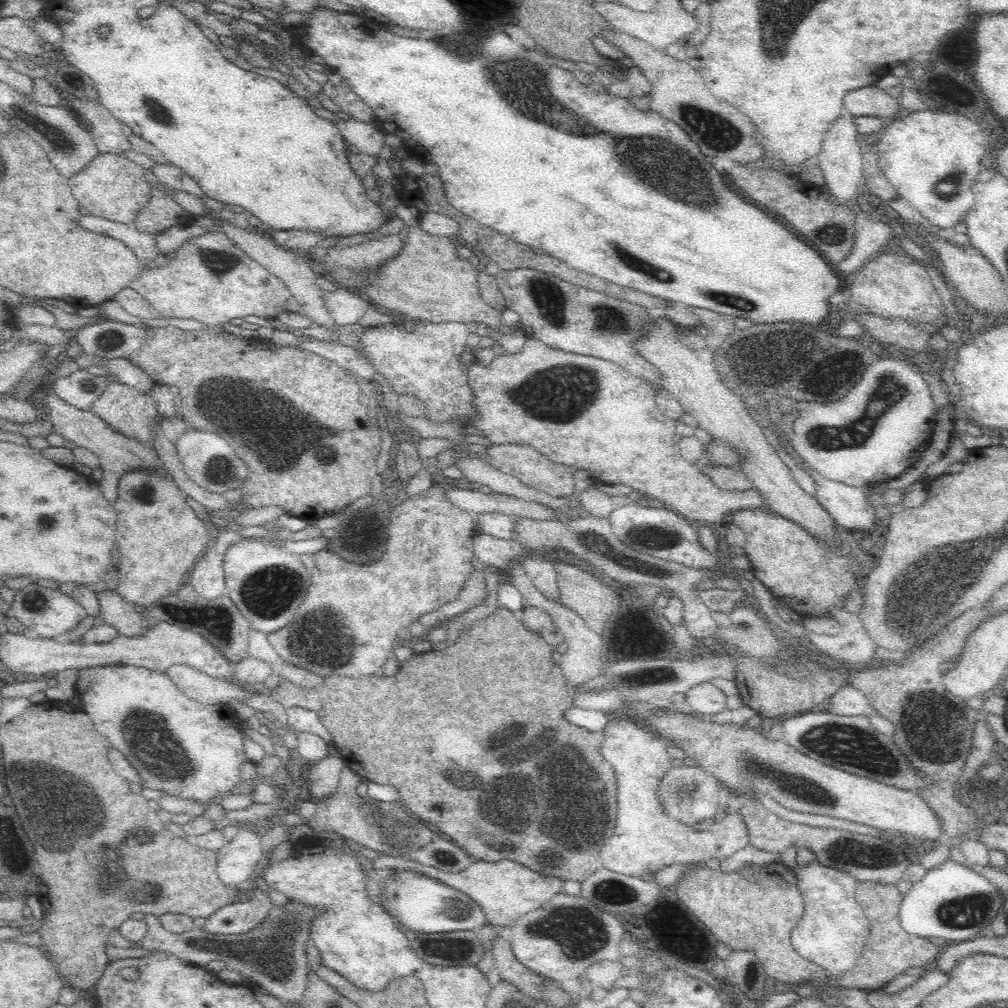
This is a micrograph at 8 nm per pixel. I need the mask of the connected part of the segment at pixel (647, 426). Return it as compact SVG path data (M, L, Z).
M528 339L524 348L520 352L516 352L516 354L504 352L501 355L496 355L487 366L478 365L474 362L474 364L468 368L468 372L466 372L466 381L468 381L468 386L470 386L472 393L474 393L474 405L476 405L476 414L468 420L467 425L478 429L478 431L481 432L480 435L486 438L488 443L492 445L514 443L530 446L550 459L551 462L562 464L566 467L574 466L578 469L590 470L594 482L630 486L634 494L636 494L636 492L648 494L648 496L660 500L660 502L668 507L668 510L673 511L680 517L690 522L698 522L710 528L722 528L724 515L730 515L739 509L764 508L766 504L766 500L763 499L762 493L759 490L754 488L734 492L730 492L726 489L722 490L712 482L706 472L699 471L695 465L688 463L680 453L678 447L679 436L676 432L674 421L664 416L664 413L658 410L657 402L654 402L658 390L645 380L630 374L630 371L613 362L586 354L564 352L563 350L552 348L536 339Z

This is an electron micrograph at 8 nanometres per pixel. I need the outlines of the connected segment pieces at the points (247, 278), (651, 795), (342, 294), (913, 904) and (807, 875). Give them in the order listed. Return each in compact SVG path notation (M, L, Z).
M212 229L208 232L202 234L202 236L191 238L185 242L184 246L175 250L176 256L174 256L174 260L170 261L166 266L158 267L156 269L145 269L145 264L142 265L142 272L140 276L131 282L128 287L132 288L134 291L141 294L148 303L151 304L155 310L159 310L164 318L168 320L177 320L178 318L193 318L202 324L207 324L210 328L215 329L216 326L220 326L220 330L222 330L222 325L225 322L229 322L232 318L240 318L243 319L245 316L261 316L262 318L269 319L271 321L276 321L276 316L285 310L284 303L288 298L290 298L291 292L288 290L288 287L282 282L282 280L278 279L278 277L270 274L270 272L266 271L261 264L252 260L248 255L246 255L240 248L237 248L234 245L234 241L228 239L224 233L220 230Z
M628 720L610 722L604 728L602 736L604 736L604 742L602 742L600 752L606 758L606 762L610 762L610 765L614 768L616 782L618 782L618 824L616 824L614 836L606 841L606 846L602 846L600 852L602 867L606 867L612 872L618 872L628 876L649 878L659 870L665 869L674 863L694 863L702 865L704 862L712 859L722 862L749 843L748 829L746 829L744 819L742 819L742 816L738 812L727 814L722 817L724 820L719 818L710 821L703 825L703 830L698 830L693 826L682 826L680 822L672 820L662 810L662 803L658 802L656 790L659 788L659 782L673 767L670 764L672 758L668 756L666 740L660 740L650 730L646 730L646 728L642 728L642 726L634 724L634 722L628 722Z
M338 287L335 292L323 291L323 293L329 315L339 326L358 324L364 314L372 308L368 300L346 288Z
M949 857L942 864L927 870L918 882L910 886L910 890L903 895L899 918L908 935L960 943L987 933L1002 908L1006 892L974 871L972 866Z
M816 860L805 867L800 867L797 864L795 872L797 872L798 890L802 901L804 901L804 910L802 910L802 918L799 919L790 934L792 947L801 958L808 962L820 964L830 976L840 976L848 968L858 964L858 958L864 950L866 936L870 936L868 932L871 932L871 930L868 930L870 922L864 916L863 908L858 906L858 901L854 897L858 882L851 874L822 866Z

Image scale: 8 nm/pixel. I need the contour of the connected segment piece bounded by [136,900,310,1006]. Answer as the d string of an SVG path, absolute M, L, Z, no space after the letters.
M289 900L284 907L274 905L268 918L246 934L220 935L193 929L176 935L165 930L159 918L150 913L144 915L143 922L147 925L147 934L142 941L136 943L136 947L150 952L172 954L184 963L204 968L210 961L224 961L227 967L258 984L266 993L285 1004L303 1005L310 971L305 954L310 943L310 908L302 906L300 902Z

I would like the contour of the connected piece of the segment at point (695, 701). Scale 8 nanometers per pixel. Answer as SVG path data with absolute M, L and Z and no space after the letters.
M710 681L701 682L693 686L681 697L682 704L690 704L694 712L700 714L718 714L726 709L725 695L718 687Z

